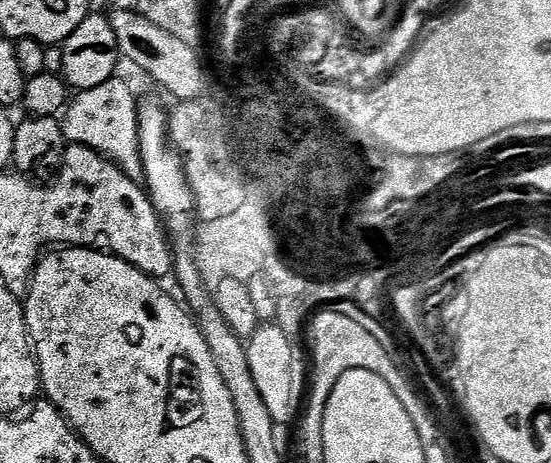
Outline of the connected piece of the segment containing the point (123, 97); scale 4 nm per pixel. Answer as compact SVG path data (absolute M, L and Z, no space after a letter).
M114 77L95 88L89 88L86 91L78 90L70 98L69 106L65 108L63 118L60 120L66 144L78 143L95 149L100 155L112 159L123 169L123 173L140 180L145 170L139 145L138 106L138 96L123 81Z

